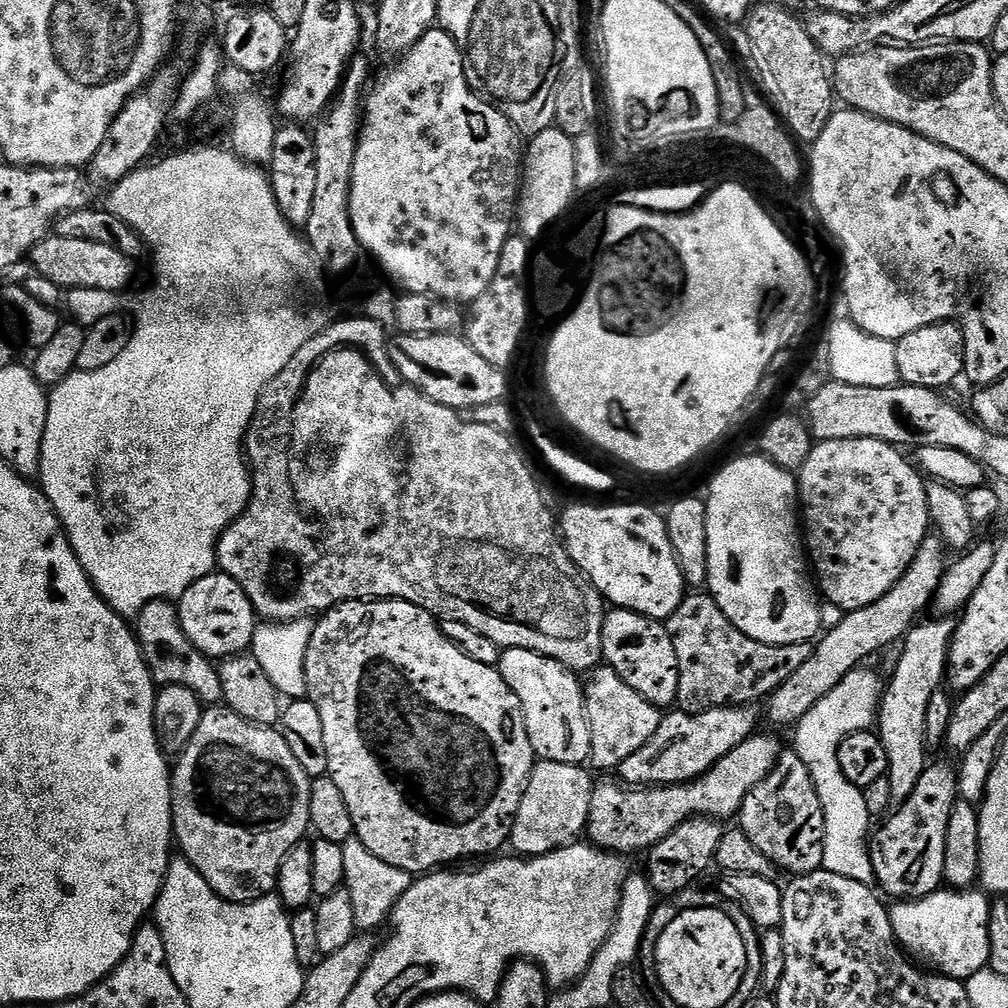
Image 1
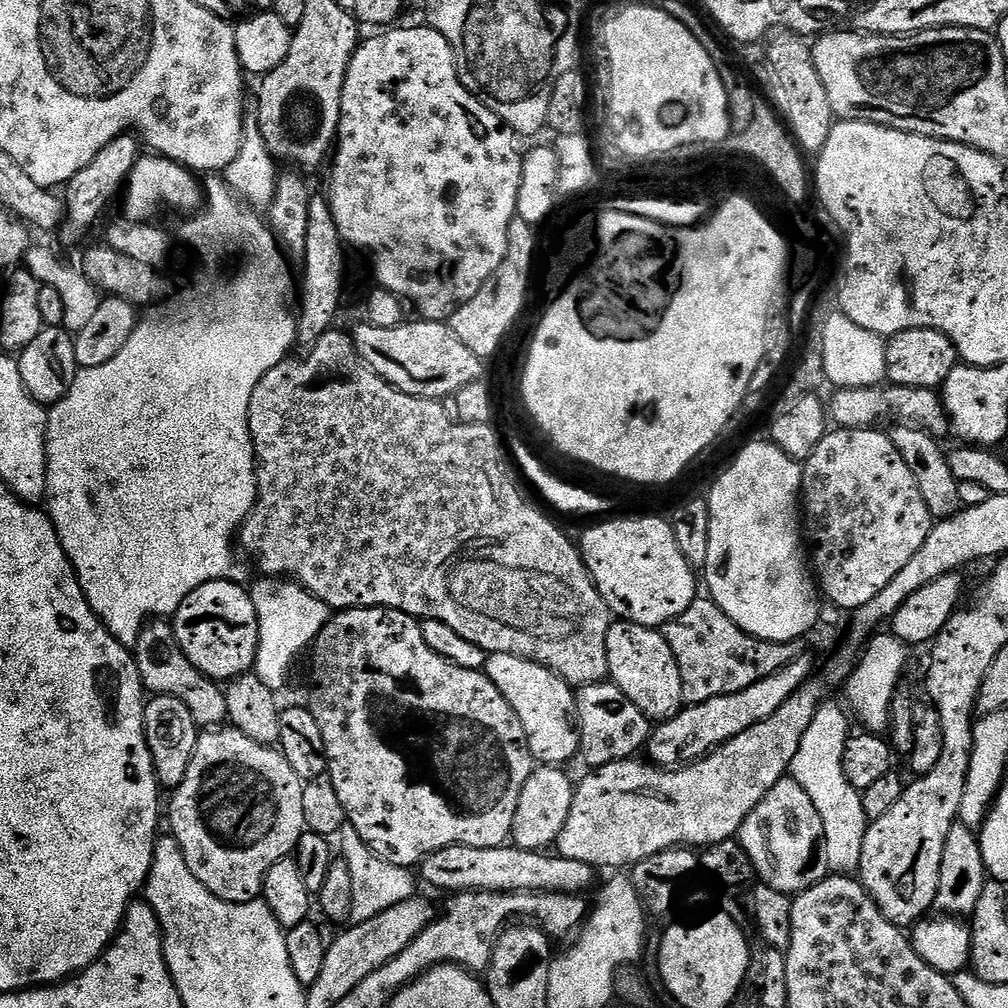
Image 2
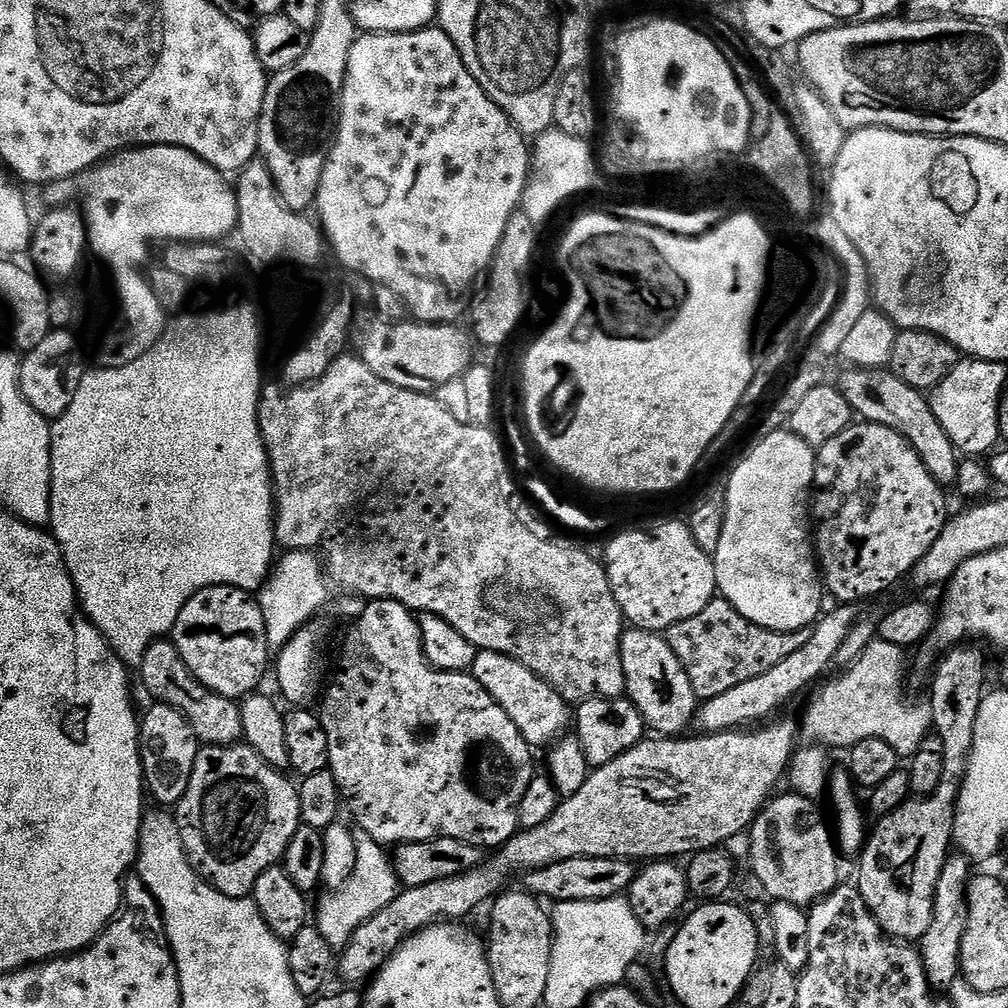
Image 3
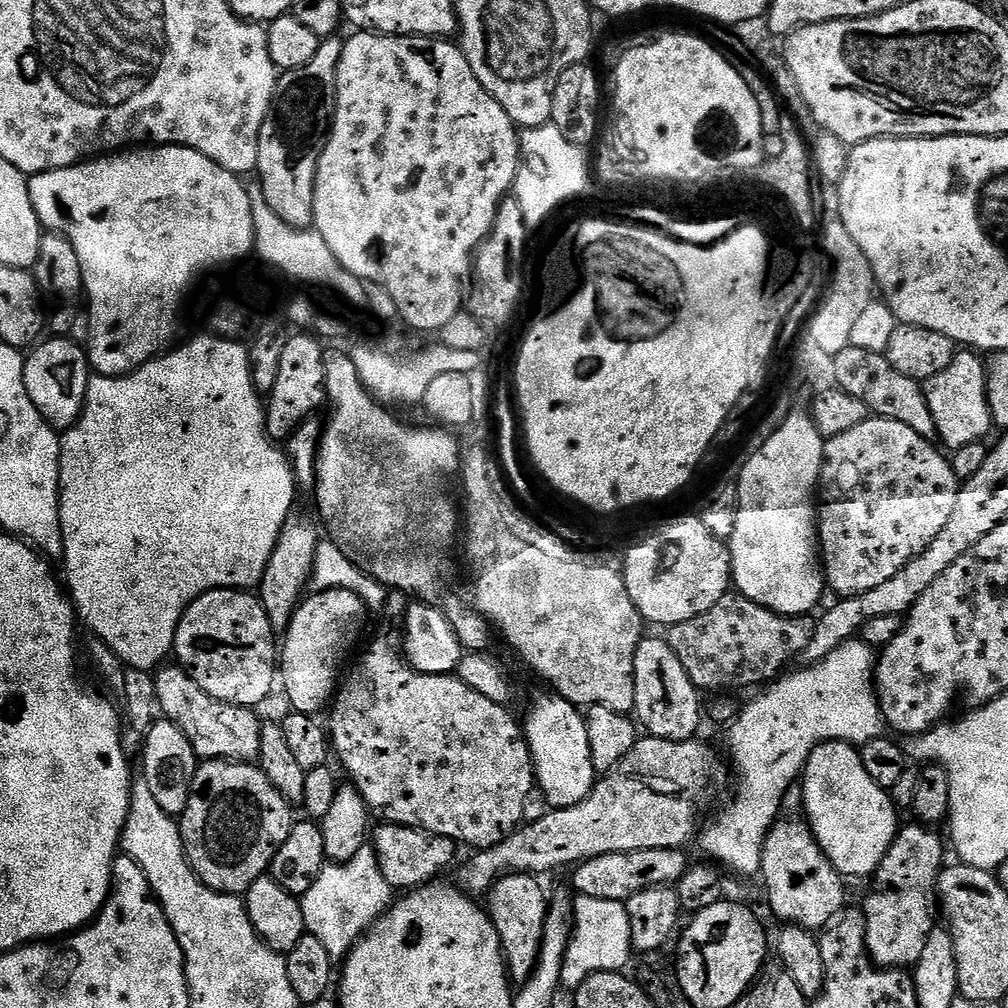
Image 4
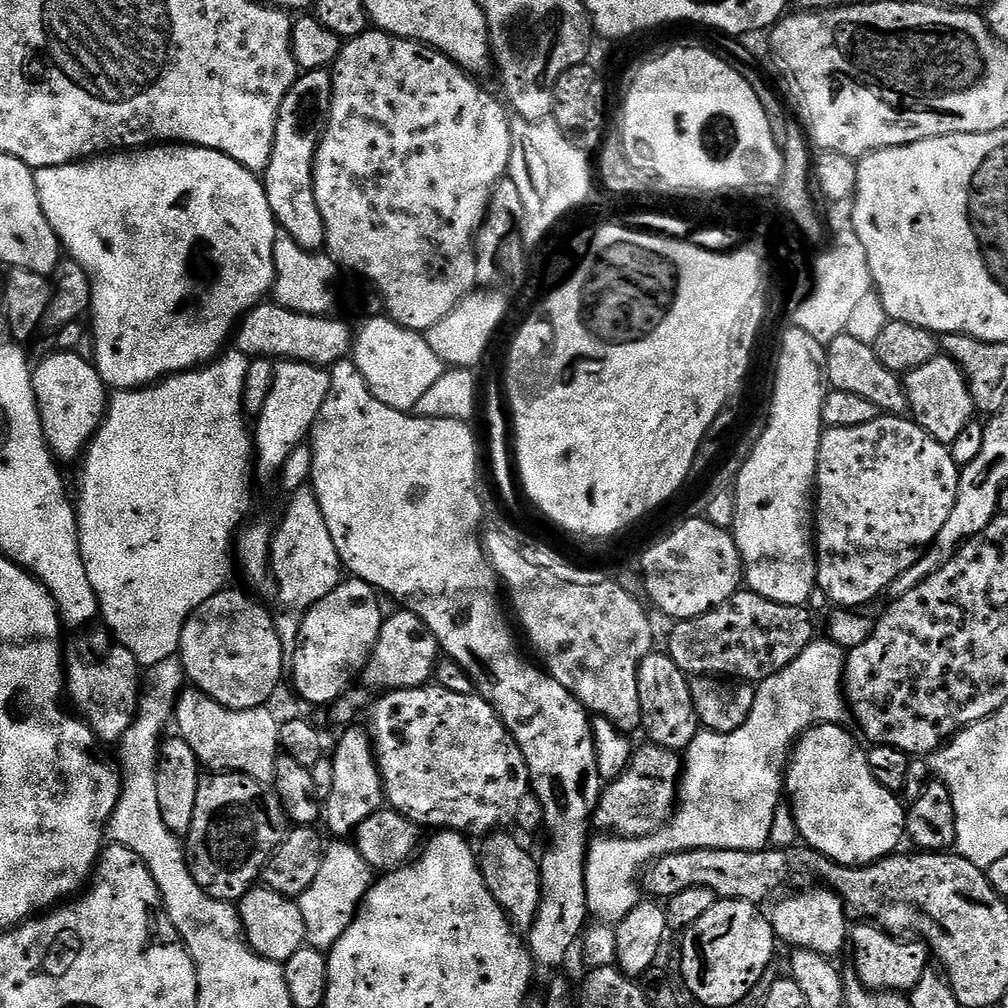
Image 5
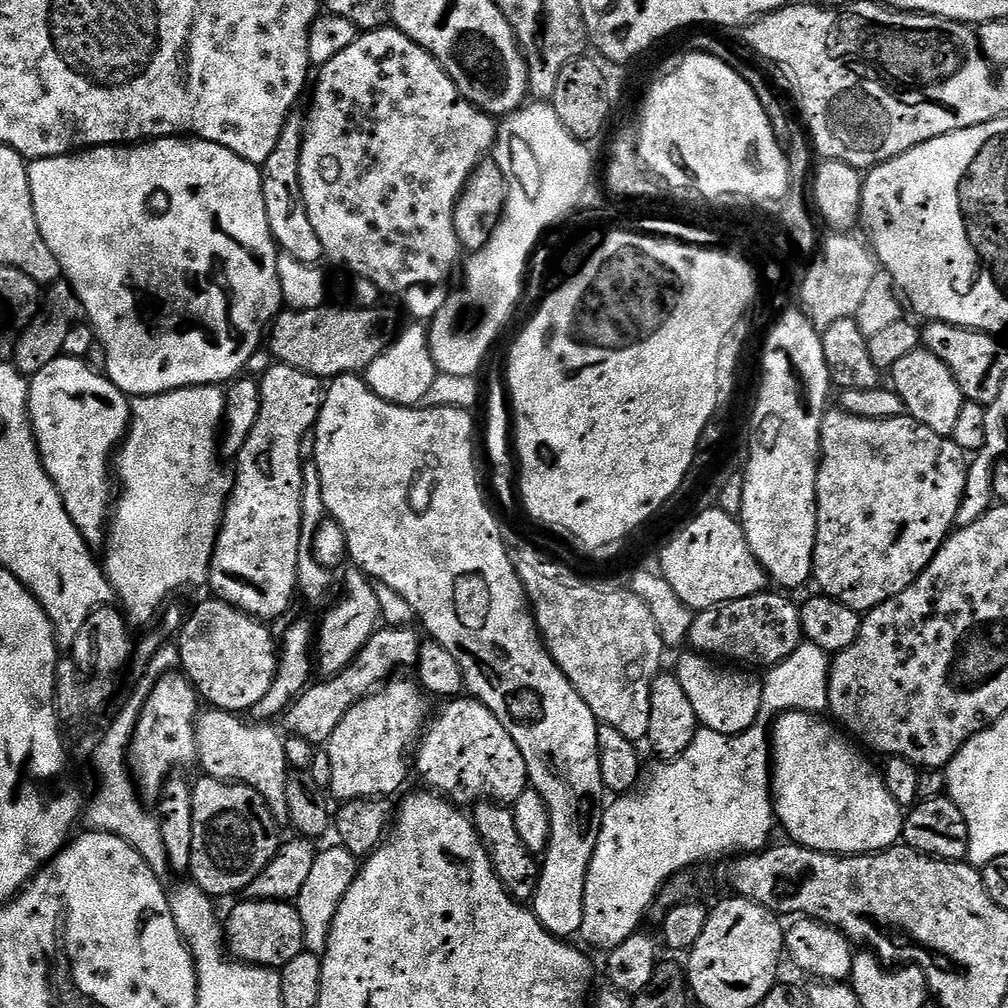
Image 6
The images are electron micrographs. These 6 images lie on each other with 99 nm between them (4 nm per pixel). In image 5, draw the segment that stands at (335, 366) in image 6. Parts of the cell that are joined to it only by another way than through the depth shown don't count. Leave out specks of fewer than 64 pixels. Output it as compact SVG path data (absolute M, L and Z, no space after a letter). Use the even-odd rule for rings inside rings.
M261 302L244 313L234 332L235 351L242 352L249 358L301 360L321 366L334 365L349 355L354 332L342 321L332 320L331 315L309 315L291 307L288 309L280 304L268 303Z

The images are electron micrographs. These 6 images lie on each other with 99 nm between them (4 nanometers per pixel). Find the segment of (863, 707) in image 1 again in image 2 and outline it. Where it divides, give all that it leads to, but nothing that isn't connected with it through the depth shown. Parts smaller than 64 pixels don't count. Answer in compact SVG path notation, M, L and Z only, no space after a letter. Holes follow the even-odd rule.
M832 703L821 704L818 714L814 714L814 722L810 722L810 730L806 730L802 746L798 746L798 754L794 754L790 776L806 790L806 794L810 794L810 800L814 802L814 806L818 806L818 814L822 814L824 843L829 857L836 858L845 848L852 852L853 857L859 858L870 821L864 812L863 795L857 788L850 786L842 766L846 742L850 735L849 713L844 713L838 705Z

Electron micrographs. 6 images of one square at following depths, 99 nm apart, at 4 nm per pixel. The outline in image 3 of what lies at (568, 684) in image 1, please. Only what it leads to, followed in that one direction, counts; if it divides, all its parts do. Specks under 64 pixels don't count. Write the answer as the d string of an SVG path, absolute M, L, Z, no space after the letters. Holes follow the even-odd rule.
M477 651L470 674L487 690L490 698L510 714L514 726L518 726L522 738L526 738L533 750L540 750L543 744L555 745L567 733L564 732L567 728L569 731L569 701L563 700L541 676L534 674L534 670L522 666L522 662L501 652Z

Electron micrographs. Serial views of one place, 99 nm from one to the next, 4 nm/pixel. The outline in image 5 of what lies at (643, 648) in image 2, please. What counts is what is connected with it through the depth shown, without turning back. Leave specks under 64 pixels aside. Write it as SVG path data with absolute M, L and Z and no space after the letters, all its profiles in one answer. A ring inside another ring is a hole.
M653 651L652 655L647 656L638 670L638 698L642 702L642 732L648 735L647 739L653 744L668 748L677 754L683 753L694 742L696 733L701 731L700 719L696 717L696 707L692 697L692 685L689 677L684 675L678 666L663 651Z

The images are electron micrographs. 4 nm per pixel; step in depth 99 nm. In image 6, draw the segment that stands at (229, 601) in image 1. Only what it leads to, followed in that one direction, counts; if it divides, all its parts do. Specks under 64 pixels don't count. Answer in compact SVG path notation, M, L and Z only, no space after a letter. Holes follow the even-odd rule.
M209 598L205 604L198 605L185 619L178 633L180 668L201 697L207 703L208 700L212 703L209 705L213 709L244 714L255 704L262 702L263 695L266 694L266 690L270 690L274 682L278 659L278 644L275 639L272 641L272 632L268 628L271 627L267 623L257 620L254 616L247 616L224 600L215 598Z

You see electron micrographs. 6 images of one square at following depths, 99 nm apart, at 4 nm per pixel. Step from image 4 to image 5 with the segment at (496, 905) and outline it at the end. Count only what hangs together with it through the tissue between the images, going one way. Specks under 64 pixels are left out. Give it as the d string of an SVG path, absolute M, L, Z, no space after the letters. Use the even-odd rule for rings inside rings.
M497 830L483 837L481 848L478 848L478 863L480 873L490 890L494 894L494 902L502 906L508 915L508 921L517 930L531 928L534 918L538 914L538 906L542 902L542 878L540 877L540 862L531 856L508 830Z

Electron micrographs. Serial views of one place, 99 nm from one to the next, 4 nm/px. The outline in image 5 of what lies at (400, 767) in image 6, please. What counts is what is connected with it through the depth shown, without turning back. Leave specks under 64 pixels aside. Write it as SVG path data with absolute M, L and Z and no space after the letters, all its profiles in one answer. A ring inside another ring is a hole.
M348 726L343 729L344 732L340 736L340 741L336 744L336 749L331 749L330 757L332 760L333 768L334 768L334 786L333 792L328 797L326 803L323 805L322 812L323 815L326 817L326 824L328 820L328 828L330 831L333 832L333 837L336 838L348 838L353 835L356 831L356 827L359 826L362 822L366 822L366 818L370 818L370 814L374 814L377 812L379 808L385 807L386 801L384 799L384 783L382 782L382 778L380 777L380 771L378 770L378 766L376 765L376 755L372 752L372 738L368 735L367 731L363 727L356 728L357 726Z

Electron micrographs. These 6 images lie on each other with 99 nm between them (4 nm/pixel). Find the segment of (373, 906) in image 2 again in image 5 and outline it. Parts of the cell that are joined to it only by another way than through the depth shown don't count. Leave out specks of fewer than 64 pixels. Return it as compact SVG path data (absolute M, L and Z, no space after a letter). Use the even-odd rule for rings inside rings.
M332 842L325 847L322 858L322 870L318 870L318 878L298 898L302 918L306 922L306 944L310 948L331 950L346 934L350 922L354 922L356 912L364 896L374 883L372 867L358 854L355 843Z

